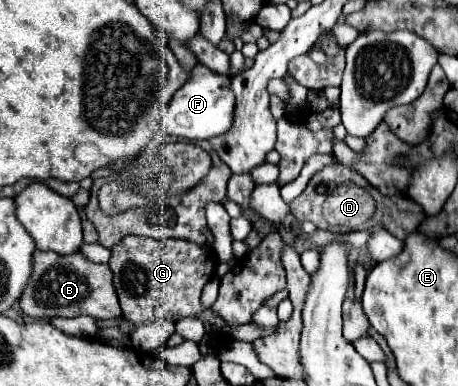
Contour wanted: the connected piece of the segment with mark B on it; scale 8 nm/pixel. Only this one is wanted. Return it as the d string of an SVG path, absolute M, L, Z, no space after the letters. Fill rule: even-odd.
M35 251L33 273L19 303L21 311L33 319L79 315L91 315L93 319L121 317L121 307L115 295L111 269L103 263L97 265L87 261L81 253L57 255L55 251Z

